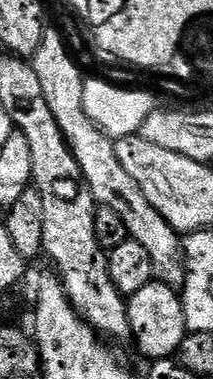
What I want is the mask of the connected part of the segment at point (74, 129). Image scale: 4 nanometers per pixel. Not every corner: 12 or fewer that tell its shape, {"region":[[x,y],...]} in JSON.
{"region":[[60,31],[32,65],[95,203],[152,259],[186,284],[183,235],[160,216],[84,112],[84,73]]}

